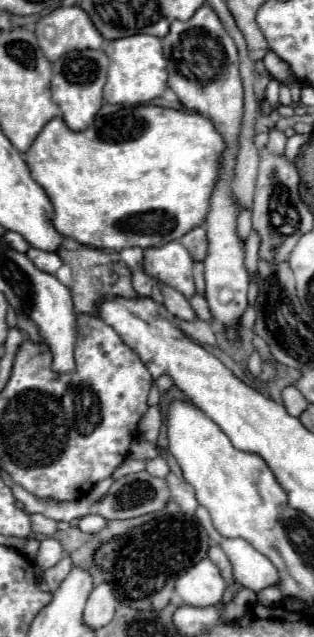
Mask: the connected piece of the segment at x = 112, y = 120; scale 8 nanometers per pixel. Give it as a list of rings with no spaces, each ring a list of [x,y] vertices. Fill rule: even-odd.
[[[137,105],[137,107],[123,107],[117,113],[107,115],[105,119],[101,117],[99,123],[87,127],[85,131],[77,131],[77,133],[69,131],[69,127],[65,127],[61,117],[55,117],[37,135],[37,139],[33,141],[33,145],[25,153],[25,161],[27,161],[27,167],[33,175],[33,179],[43,187],[43,191],[47,193],[47,197],[53,203],[53,209],[55,209],[53,227],[57,229],[57,233],[61,233],[63,237],[73,237],[79,243],[87,245],[87,247],[105,249],[105,251],[123,251],[125,247],[141,247],[141,249],[161,247],[169,241],[181,239],[193,227],[197,227],[205,221],[207,209],[209,209],[209,197],[211,197],[211,191],[213,191],[217,175],[219,175],[219,155],[221,155],[223,149],[225,149],[223,137],[215,131],[213,123],[209,119],[205,119],[203,115],[165,109],[165,107],[155,107],[155,105]]]

